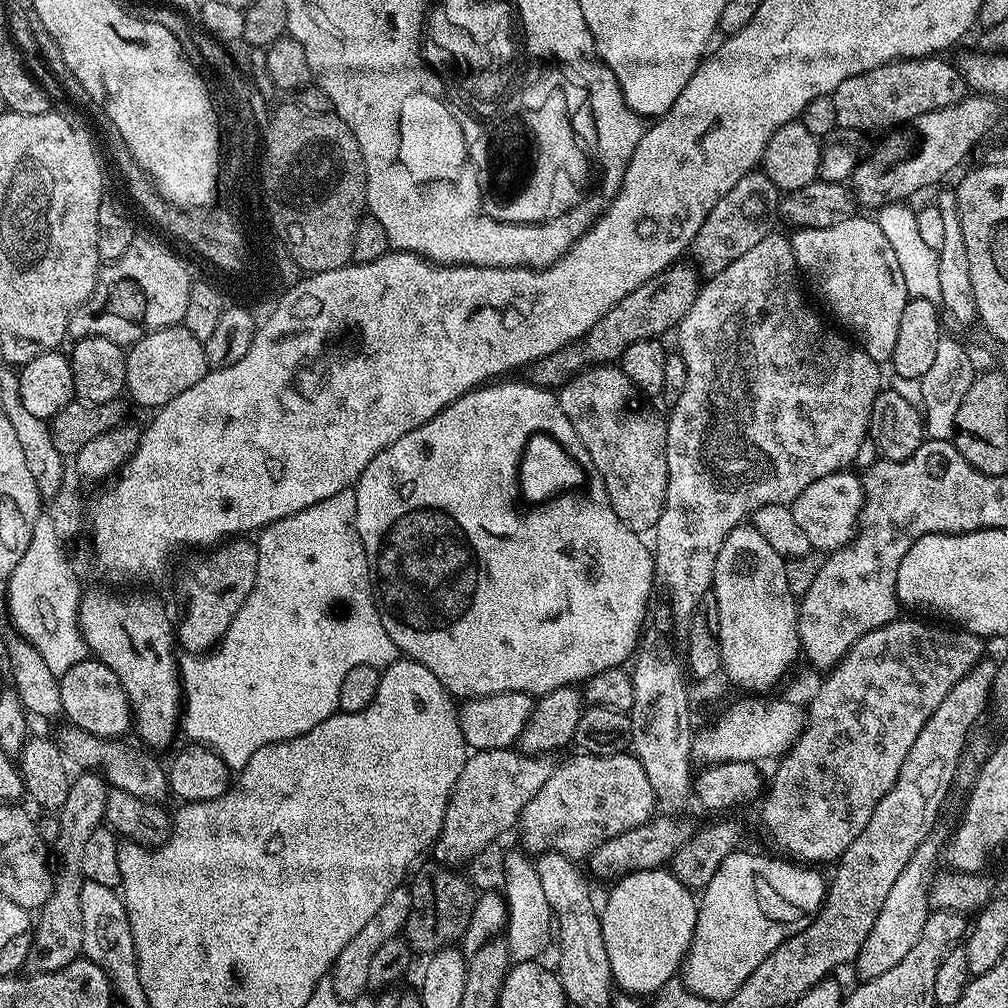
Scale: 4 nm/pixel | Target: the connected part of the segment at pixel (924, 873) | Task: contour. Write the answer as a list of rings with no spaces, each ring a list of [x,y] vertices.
[[[933,828],[932,833],[918,846],[918,850],[914,850],[902,874],[898,874],[890,894],[886,894],[886,902],[882,902],[882,910],[878,918],[874,918],[874,926],[870,929],[870,934],[866,934],[866,942],[862,942],[862,950],[854,961],[854,969],[856,968],[861,981],[878,978],[878,974],[886,974],[890,966],[898,966],[898,962],[906,958],[906,953],[912,949],[914,942],[918,942],[922,926],[926,926],[930,915],[928,888],[938,871],[936,860],[938,864],[938,857],[943,853],[946,843],[946,832],[942,828]]]

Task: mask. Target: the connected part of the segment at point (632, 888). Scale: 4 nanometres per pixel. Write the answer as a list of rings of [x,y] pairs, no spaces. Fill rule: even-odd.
[[[664,868],[626,875],[611,888],[600,908],[600,925],[613,983],[630,996],[655,995],[683,965],[696,929],[697,899]]]

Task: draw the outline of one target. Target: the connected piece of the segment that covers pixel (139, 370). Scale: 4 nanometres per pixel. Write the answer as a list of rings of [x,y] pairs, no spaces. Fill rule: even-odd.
[[[182,326],[158,329],[148,333],[126,352],[126,392],[136,404],[144,408],[159,410],[178,398],[182,390],[190,390],[194,382],[209,371],[206,354],[201,340],[194,338],[190,330]]]

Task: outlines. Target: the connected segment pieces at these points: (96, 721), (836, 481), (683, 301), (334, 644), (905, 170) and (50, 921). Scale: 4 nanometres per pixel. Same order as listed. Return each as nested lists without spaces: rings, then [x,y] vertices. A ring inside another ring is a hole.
[[[86,658],[78,666],[74,666],[66,675],[59,677],[60,693],[62,694],[62,716],[68,719],[68,724],[73,728],[79,728],[82,731],[89,732],[90,735],[105,738],[120,738],[125,734],[124,731],[133,727],[134,721],[130,715],[128,701],[124,698],[124,691],[120,685],[120,680],[100,660],[95,658]]]
[[[845,470],[826,475],[811,483],[792,501],[790,507],[798,526],[806,533],[812,548],[819,552],[833,552],[855,539],[861,506],[864,504],[864,485],[861,477]]]
[[[677,262],[672,267],[662,270],[654,278],[642,282],[638,290],[630,290],[618,306],[611,308],[581,340],[573,340],[571,344],[562,346],[554,354],[534,361],[530,366],[531,383],[549,390],[559,389],[571,376],[598,364],[612,364],[619,361],[620,355],[634,342],[655,340],[663,337],[663,332],[675,329],[686,318],[690,306],[694,306],[694,298],[698,298],[702,276],[691,263]]]
[[[352,488],[334,494],[334,498],[318,502],[298,514],[288,516],[268,525],[255,537],[256,553],[258,554],[258,574],[254,582],[254,590],[250,590],[250,598],[242,602],[242,610],[234,614],[234,622],[230,622],[230,630],[211,652],[203,654],[184,654],[179,657],[180,686],[182,689],[182,732],[189,736],[196,746],[209,748],[226,766],[239,770],[262,750],[262,746],[277,744],[283,740],[293,740],[318,726],[318,722],[326,722],[326,718],[335,716],[340,703],[338,694],[342,690],[342,682],[346,674],[354,670],[354,666],[374,666],[381,670],[388,668],[398,659],[398,649],[394,646],[394,638],[386,634],[386,626],[382,626],[380,612],[376,608],[376,597],[372,574],[368,570],[368,559],[364,553],[362,542],[356,533],[356,493]]]
[[[968,94],[957,104],[951,104],[949,108],[930,110],[918,118],[909,120],[899,130],[885,135],[883,137],[885,140],[877,148],[875,145],[861,160],[858,167],[852,171],[850,187],[853,196],[856,197],[857,205],[864,207],[865,204],[866,207],[872,208],[871,210],[879,210],[887,204],[907,201],[909,199],[907,196],[912,196],[915,192],[922,191],[923,188],[932,188],[939,180],[946,179],[971,154],[972,147],[991,130],[1000,116],[999,104],[1001,103],[995,97]]]
[[[81,771],[72,781],[70,794],[66,794],[66,802],[62,802],[59,810],[58,838],[54,842],[55,865],[52,893],[50,898],[39,909],[40,921],[34,924],[34,939],[32,953],[28,956],[28,964],[36,972],[53,972],[62,970],[62,966],[70,966],[70,962],[81,959],[82,956],[82,906],[80,905],[80,886],[82,877],[82,849],[94,834],[96,828],[105,823],[104,811],[106,798],[110,788],[105,783],[103,775],[95,771]]]

